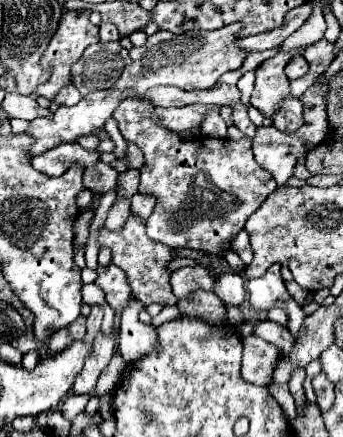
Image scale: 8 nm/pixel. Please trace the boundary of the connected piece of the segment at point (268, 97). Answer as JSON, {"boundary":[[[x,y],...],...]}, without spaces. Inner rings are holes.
{"boundary":[[[307,46],[289,50],[289,52],[279,52],[277,56],[265,60],[257,68],[257,80],[255,80],[255,90],[251,94],[251,106],[261,110],[267,118],[275,114],[275,110],[279,108],[279,100],[289,96],[289,80],[284,71],[287,62],[297,54],[303,54],[305,50]]]}

